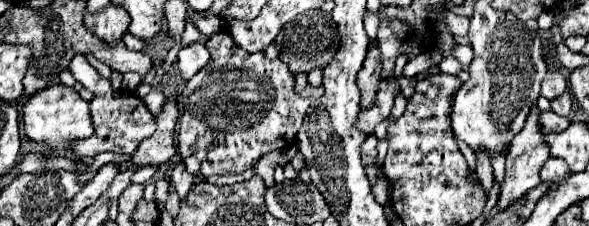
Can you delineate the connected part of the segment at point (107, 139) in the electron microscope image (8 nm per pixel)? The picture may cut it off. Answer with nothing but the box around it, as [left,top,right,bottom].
[70,55,156,159]

